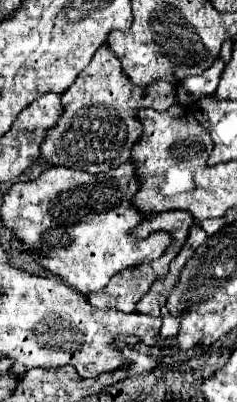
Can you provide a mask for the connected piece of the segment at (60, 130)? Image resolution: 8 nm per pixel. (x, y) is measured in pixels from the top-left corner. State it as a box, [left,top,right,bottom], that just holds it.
[41,45,173,173]

